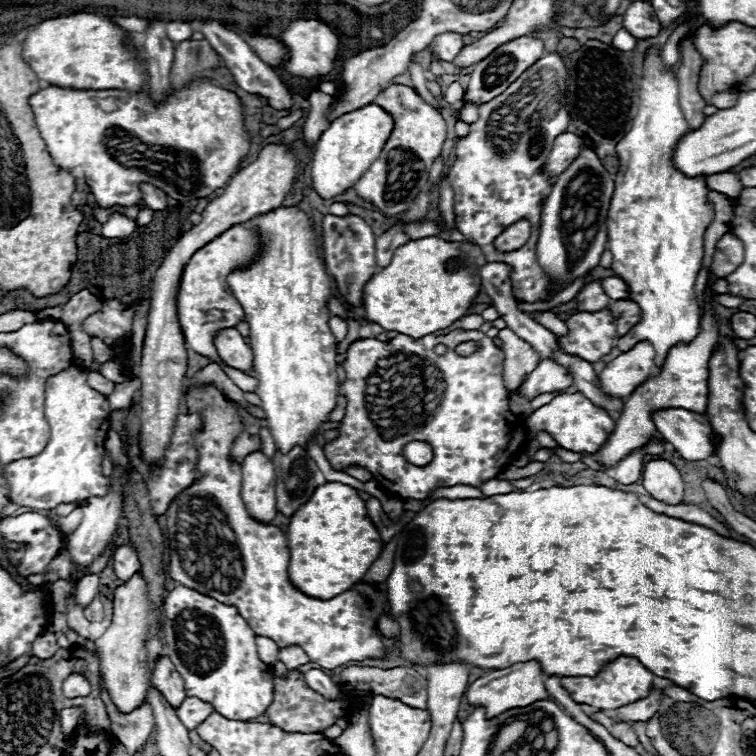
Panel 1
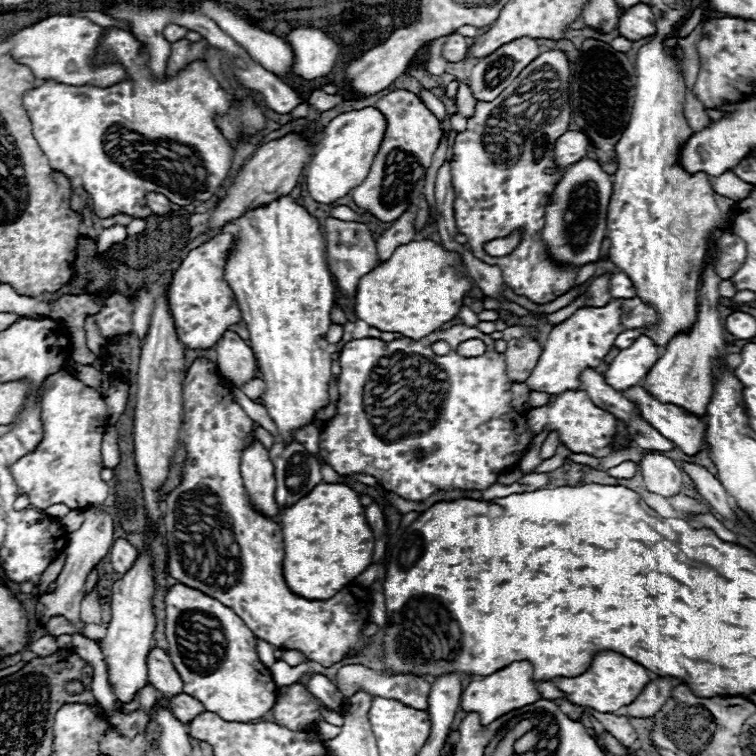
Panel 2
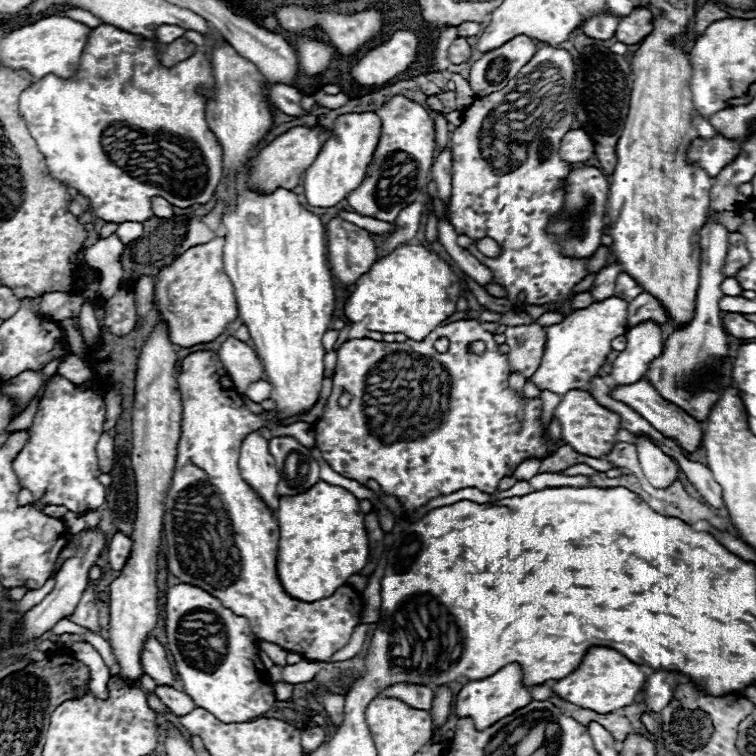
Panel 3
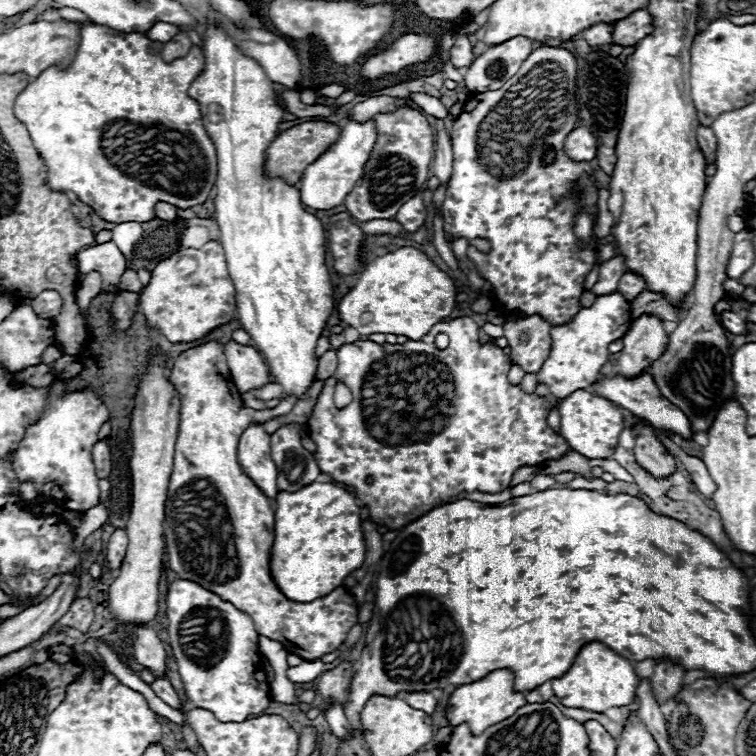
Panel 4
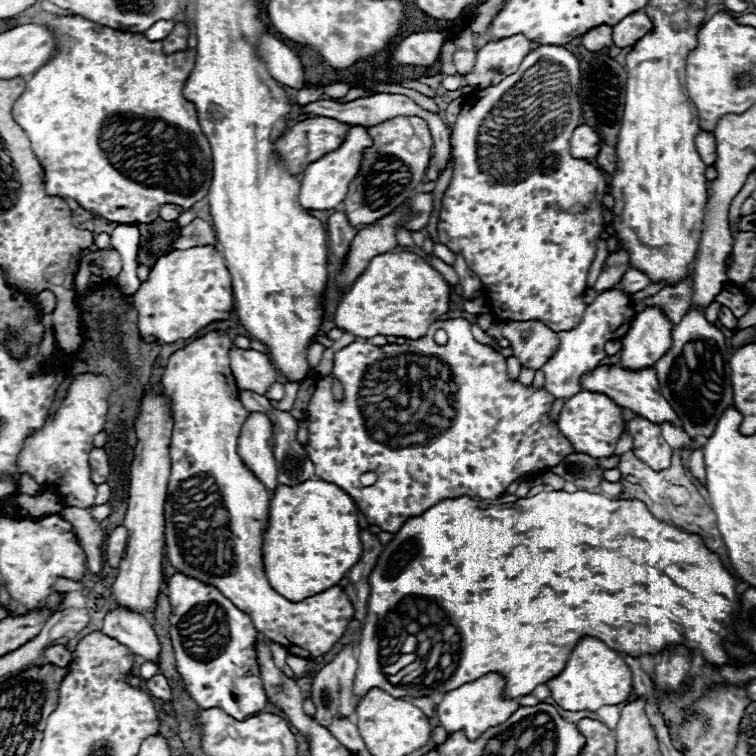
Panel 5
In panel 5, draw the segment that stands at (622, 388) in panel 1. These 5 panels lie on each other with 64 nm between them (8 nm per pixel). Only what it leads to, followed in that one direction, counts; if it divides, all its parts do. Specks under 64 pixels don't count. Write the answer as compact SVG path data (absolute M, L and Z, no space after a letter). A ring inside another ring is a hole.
M646 308L634 318L620 342L622 368L648 368L672 346L672 324L660 308Z

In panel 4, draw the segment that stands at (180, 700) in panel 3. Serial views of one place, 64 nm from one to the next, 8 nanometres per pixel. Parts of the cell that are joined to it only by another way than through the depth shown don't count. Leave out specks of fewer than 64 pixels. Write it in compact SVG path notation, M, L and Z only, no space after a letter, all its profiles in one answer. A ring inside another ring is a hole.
M154 680L154 684L150 684L150 688L156 692L156 696L160 700L164 700L168 706L180 710L182 708L182 702L180 702L180 696L176 694L174 686L168 682L168 680Z

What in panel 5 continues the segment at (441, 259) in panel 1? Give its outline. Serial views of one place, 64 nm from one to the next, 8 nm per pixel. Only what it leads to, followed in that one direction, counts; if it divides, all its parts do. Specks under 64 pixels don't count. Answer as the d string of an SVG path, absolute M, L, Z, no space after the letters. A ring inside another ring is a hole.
M400 250L400 252L386 252L378 254L370 260L368 268L358 276L354 286L342 296L342 302L336 308L336 328L348 330L360 338L372 338L376 334L384 336L404 336L410 340L418 340L426 334L430 324L434 324L442 314L450 308L450 284L444 280L440 272L436 272L422 256Z

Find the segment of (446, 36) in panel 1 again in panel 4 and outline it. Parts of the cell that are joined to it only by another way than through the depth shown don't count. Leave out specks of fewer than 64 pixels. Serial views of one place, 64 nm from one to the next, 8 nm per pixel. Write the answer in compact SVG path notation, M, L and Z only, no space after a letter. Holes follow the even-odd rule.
M460 36L456 40L456 44L452 46L450 50L450 62L456 66L456 68L462 68L462 66L470 66L474 62L474 52L472 52L472 44L468 40L468 36Z

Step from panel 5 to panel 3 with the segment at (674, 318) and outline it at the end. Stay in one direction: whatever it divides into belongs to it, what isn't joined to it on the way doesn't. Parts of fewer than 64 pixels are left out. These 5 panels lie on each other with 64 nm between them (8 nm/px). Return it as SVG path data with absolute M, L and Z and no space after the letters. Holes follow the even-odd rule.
M642 292L640 296L636 296L636 300L628 302L626 322L628 322L628 326L636 326L636 324L642 324L648 320L652 320L656 324L664 324L664 322L668 322L668 316L656 298Z

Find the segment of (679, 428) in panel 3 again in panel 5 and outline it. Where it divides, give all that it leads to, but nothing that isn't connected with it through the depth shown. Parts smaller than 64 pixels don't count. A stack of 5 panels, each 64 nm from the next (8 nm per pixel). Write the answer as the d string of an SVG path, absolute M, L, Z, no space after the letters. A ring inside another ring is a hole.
M598 366L592 374L582 378L582 390L588 392L600 392L606 394L612 402L616 402L622 408L630 408L634 414L654 422L654 424L664 424L672 422L676 426L682 426L682 420L674 412L674 408L668 404L668 400L660 394L660 384L656 378L656 372L652 368L642 368L642 370L624 370L624 368L614 368L614 366Z

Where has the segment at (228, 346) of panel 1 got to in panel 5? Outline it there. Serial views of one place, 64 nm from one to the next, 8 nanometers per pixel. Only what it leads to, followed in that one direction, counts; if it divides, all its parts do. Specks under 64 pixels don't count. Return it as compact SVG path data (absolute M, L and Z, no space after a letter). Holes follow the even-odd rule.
M232 346L228 356L232 374L240 390L252 390L256 394L264 394L278 378L272 360L262 352Z

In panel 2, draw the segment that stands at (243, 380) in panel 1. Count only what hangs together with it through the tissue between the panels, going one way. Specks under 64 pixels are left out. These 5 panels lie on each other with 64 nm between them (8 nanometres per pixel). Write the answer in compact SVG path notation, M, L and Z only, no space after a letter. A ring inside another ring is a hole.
M252 378L252 380L248 380L246 384L242 384L240 390L242 390L248 398L256 400L256 398L260 398L262 392L264 392L264 382L262 382L260 378Z

